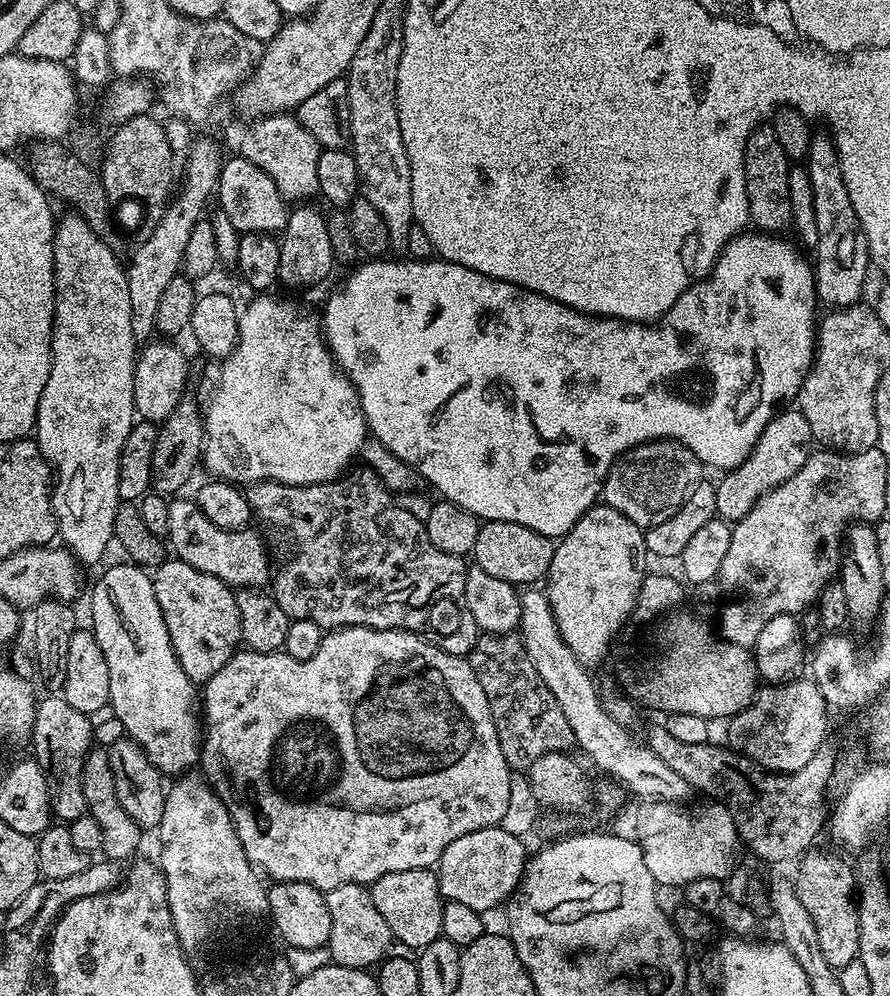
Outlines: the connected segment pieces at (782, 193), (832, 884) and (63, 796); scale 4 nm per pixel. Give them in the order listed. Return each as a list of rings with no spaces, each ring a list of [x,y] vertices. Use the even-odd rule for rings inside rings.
[[[761,126],[752,133],[744,151],[744,173],[748,196],[748,219],[753,229],[769,234],[784,234],[792,228],[790,210],[789,158],[771,126]]]
[[[816,850],[809,851],[799,861],[800,873],[794,879],[798,902],[806,906],[810,922],[814,922],[814,931],[818,934],[818,946],[822,946],[822,958],[833,970],[839,970],[858,959],[858,900],[854,895],[852,868],[834,856],[819,856]]]
[[[48,694],[36,705],[34,730],[30,737],[30,745],[36,753],[36,764],[44,771],[46,786],[50,794],[50,806],[53,817],[57,821],[67,822],[74,818],[82,818],[88,812],[88,803],[82,794],[82,770],[89,752],[94,747],[92,733],[94,727],[89,720],[89,713],[74,710],[63,695]]]

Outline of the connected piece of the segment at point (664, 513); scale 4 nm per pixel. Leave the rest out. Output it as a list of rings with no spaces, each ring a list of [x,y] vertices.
[[[651,440],[618,457],[604,479],[603,503],[626,514],[639,528],[650,529],[666,522],[684,504],[684,499],[705,479],[706,466],[676,440]]]

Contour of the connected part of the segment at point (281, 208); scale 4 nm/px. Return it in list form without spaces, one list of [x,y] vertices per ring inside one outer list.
[[[238,154],[225,159],[220,170],[220,182],[218,185],[218,206],[226,212],[230,222],[233,223],[240,234],[245,232],[271,232],[280,234],[287,226],[289,205],[284,195],[278,190],[274,178],[266,174],[254,162],[242,158]]]

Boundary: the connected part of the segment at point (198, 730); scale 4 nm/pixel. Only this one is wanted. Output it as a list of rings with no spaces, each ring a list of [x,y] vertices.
[[[123,562],[124,564],[116,564],[113,568],[106,569],[102,576],[97,580],[92,592],[92,624],[91,631],[95,634],[95,640],[102,647],[102,652],[106,655],[106,666],[109,667],[110,677],[110,700],[109,706],[114,711],[114,717],[117,723],[121,723],[125,732],[136,744],[140,744],[144,748],[144,752],[150,758],[151,762],[162,774],[170,776],[181,775],[189,771],[190,766],[197,765],[202,747],[202,720],[200,717],[200,696],[197,685],[189,678],[181,663],[178,662],[177,655],[174,654],[173,643],[170,642],[169,631],[166,628],[165,619],[162,618],[162,610],[158,606],[158,598],[154,594],[154,586],[152,585],[152,576],[138,564],[131,562]]]

